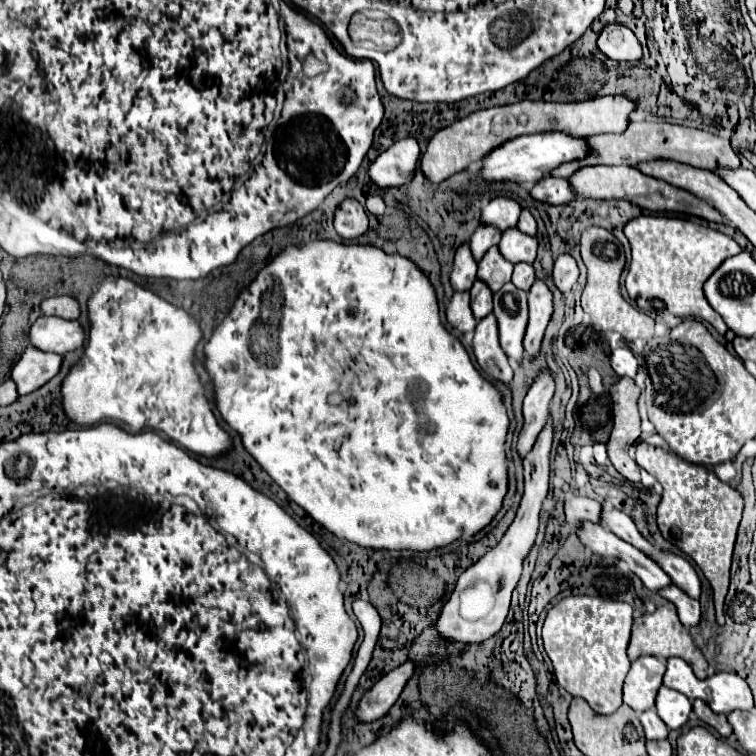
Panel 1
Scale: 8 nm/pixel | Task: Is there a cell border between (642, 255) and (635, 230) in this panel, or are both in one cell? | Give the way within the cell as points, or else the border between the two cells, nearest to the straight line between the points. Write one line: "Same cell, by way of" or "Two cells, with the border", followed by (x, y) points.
Same cell, by way of (637, 243)

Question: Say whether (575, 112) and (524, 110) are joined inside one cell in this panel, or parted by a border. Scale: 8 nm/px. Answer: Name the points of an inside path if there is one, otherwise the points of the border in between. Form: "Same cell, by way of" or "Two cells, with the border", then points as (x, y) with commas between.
Same cell, by way of (550, 115)

